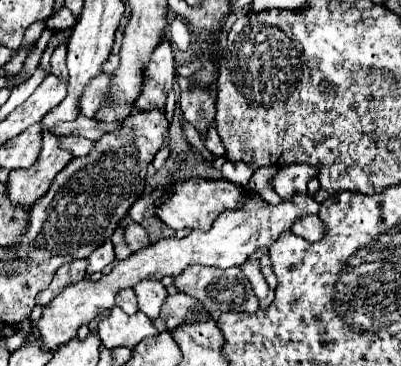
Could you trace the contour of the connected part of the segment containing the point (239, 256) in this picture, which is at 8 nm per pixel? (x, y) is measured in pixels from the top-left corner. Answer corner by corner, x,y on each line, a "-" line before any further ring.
296,195
290,201
282,201
280,205
268,205
258,197
248,197
246,207
240,211
224,211
218,215
210,231
194,229
188,237
168,237
152,243
150,247
132,253
130,257
118,261
116,267
108,275
102,275
98,281
80,281
66,287
50,305
44,307
44,313
38,321
38,333
44,349
58,349
76,337
76,331
82,323
90,323
90,319
100,309
114,307
114,295
124,287
134,287
144,279
162,281
166,275
180,275
188,265
214,265
220,269
242,265
250,253
258,247
272,245
282,231
290,229
294,219
302,219
302,215
318,215
318,203
310,195

